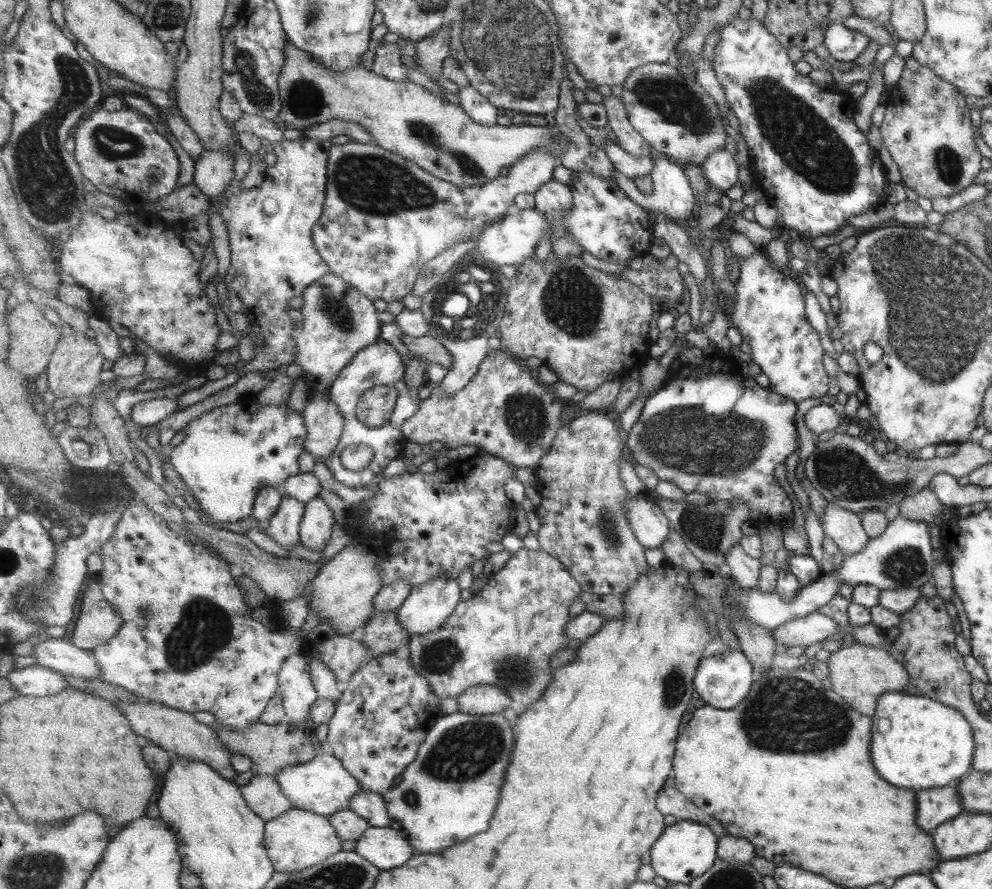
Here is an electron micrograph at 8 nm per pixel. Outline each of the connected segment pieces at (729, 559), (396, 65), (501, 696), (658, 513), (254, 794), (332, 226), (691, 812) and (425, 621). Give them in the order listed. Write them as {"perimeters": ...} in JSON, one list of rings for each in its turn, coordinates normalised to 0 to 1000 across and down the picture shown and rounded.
{"perimeters":[[[[744,610],[735,615],[729,632],[735,648],[745,656],[749,664],[761,661],[765,650],[766,636],[763,629],[757,628],[749,621]]],[[[383,47],[377,55],[374,80],[395,91],[411,91],[400,48]]],[[[495,771],[473,774],[461,789],[465,802],[478,804],[503,803],[517,792],[507,774]]],[[[647,555],[634,556],[631,566],[633,586],[641,604],[650,616],[665,616],[673,604],[676,589],[673,582],[661,568],[648,559]]],[[[258,871],[244,884],[244,892],[250,906],[268,924],[282,919],[296,908],[277,873]]],[[[358,159],[350,163],[336,163],[331,186],[331,218],[327,243],[315,259],[316,272],[335,306],[372,336],[388,337],[391,342],[404,340],[417,330],[424,303],[432,294],[455,277],[479,270],[481,261],[509,245],[523,218],[539,220],[545,209],[555,205],[568,172],[557,168],[553,170],[553,166],[545,170],[541,168],[514,188],[510,199],[502,199],[485,210],[467,211],[434,197],[419,183],[381,163]]],[[[674,875],[674,880],[670,880],[670,889],[666,889],[666,893],[662,893],[660,903],[667,917],[674,916],[681,921],[709,926],[718,933],[719,938],[722,938],[724,944],[726,940],[733,939],[731,933],[727,931],[727,928],[720,920],[713,918],[698,902],[693,902],[691,893],[684,893],[680,889],[678,875]]],[[[442,648],[432,657],[414,663],[414,668],[400,691],[412,714],[432,713],[453,699],[465,677],[465,661],[460,650]]]]}

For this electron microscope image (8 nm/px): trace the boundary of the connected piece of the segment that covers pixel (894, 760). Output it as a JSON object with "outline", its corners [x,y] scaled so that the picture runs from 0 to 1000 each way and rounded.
{"outline":[[[905,778],[888,781],[880,810],[880,862],[892,880],[918,889],[948,888],[967,877],[980,864],[979,848],[983,841],[979,821],[972,804],[932,783]]]}

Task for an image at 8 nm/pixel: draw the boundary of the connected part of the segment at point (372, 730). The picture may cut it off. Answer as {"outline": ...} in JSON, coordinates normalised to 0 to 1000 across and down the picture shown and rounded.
{"outline":[[[408,733],[392,735],[372,746],[366,746],[341,790],[339,802],[332,814],[331,841],[335,849],[343,854],[348,864],[363,880],[366,888],[387,893],[394,888],[398,875],[406,871],[419,856],[421,844],[431,829],[442,808],[450,803],[445,799],[435,768],[420,756],[416,742]]]}

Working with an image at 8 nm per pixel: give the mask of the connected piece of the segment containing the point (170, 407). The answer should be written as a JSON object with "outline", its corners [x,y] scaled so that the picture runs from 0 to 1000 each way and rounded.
{"outline":[[[158,447],[149,451],[140,451],[133,458],[131,469],[141,481],[154,480],[165,474],[169,468],[182,461],[184,459],[181,459],[179,447],[175,449]]]}

